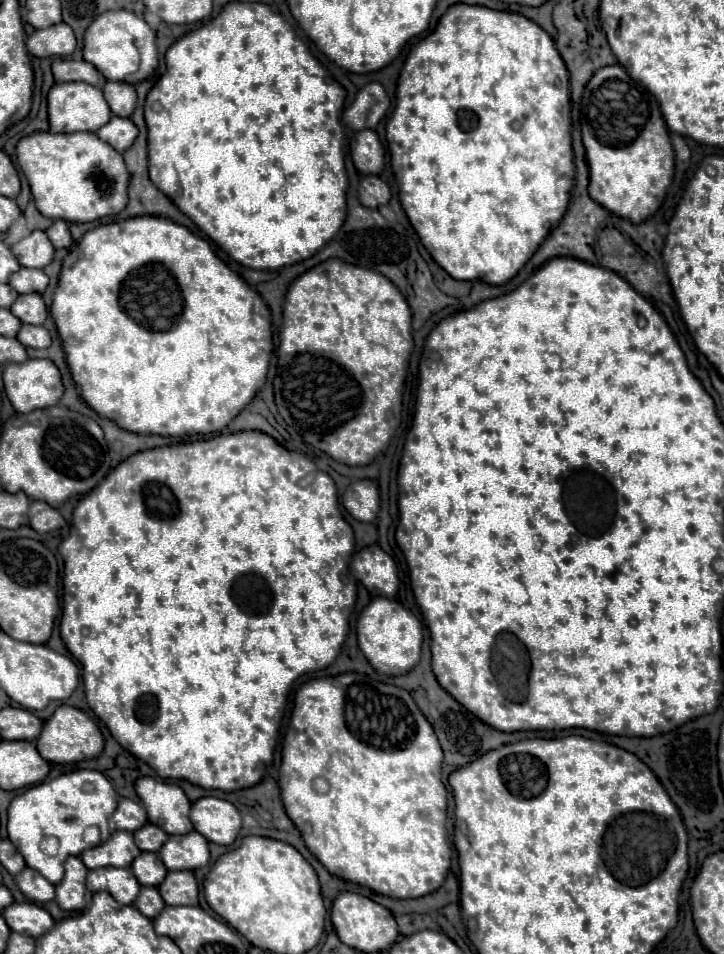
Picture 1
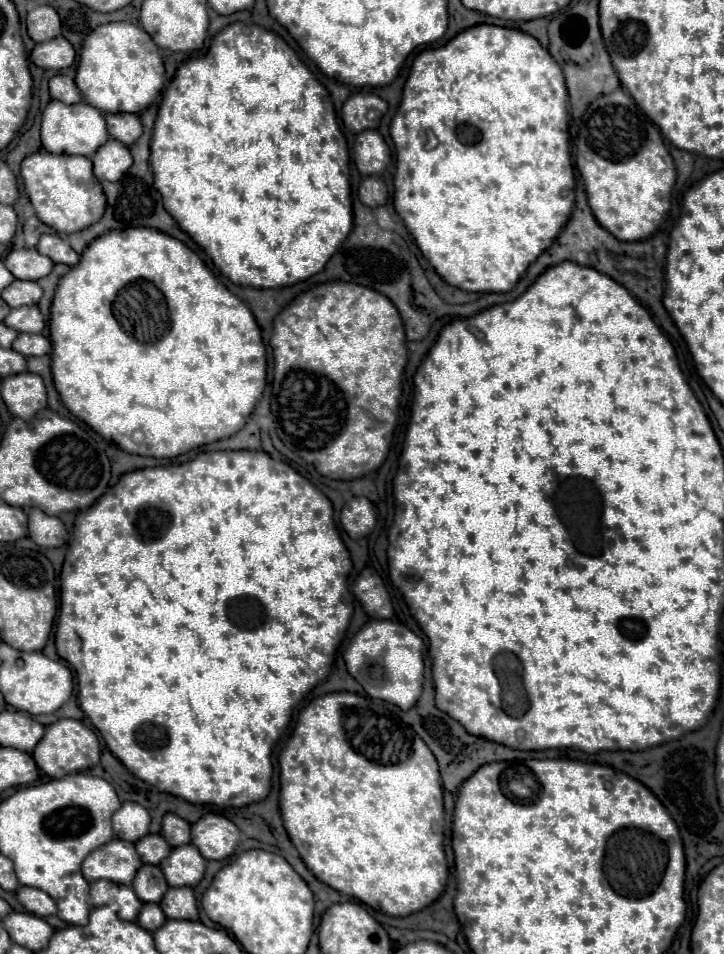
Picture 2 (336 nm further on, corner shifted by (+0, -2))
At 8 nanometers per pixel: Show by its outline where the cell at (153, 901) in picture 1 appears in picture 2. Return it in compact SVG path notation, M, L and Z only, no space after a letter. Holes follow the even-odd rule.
M144 903L142 911L136 919L136 923L140 927L144 927L146 931L156 931L164 921L166 921L166 915L164 915L164 911L160 909L158 903Z

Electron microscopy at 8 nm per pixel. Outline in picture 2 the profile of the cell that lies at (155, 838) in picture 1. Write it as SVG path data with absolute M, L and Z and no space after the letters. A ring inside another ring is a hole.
M146 835L136 843L136 851L140 853L142 863L158 865L170 853L170 845L164 841L162 835Z

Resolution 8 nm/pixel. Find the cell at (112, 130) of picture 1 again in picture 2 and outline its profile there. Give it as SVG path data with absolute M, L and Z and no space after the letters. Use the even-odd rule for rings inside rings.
M108 139L92 155L92 163L94 163L94 173L100 181L118 181L130 169L132 155L124 143Z

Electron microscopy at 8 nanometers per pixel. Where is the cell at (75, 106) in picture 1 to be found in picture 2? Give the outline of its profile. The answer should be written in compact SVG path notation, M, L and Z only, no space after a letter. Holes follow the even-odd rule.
M52 99L42 113L42 147L50 153L90 157L106 139L108 139L108 129L104 125L104 113L84 101L66 105L62 101Z

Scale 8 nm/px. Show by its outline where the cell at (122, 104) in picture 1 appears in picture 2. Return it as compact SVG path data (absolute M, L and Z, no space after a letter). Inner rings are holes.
M106 113L106 125L110 137L124 141L124 145L132 145L142 133L142 123L136 113Z

